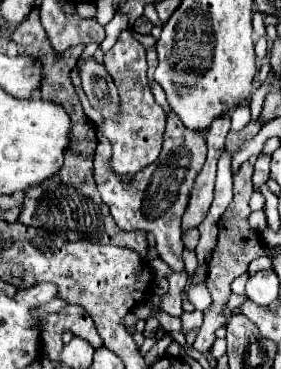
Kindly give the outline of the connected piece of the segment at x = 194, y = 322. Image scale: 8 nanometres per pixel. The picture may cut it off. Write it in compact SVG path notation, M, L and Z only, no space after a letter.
M196 310L196 312L192 312L192 314L182 314L180 316L180 320L182 320L182 328L180 328L180 332L186 336L188 332L192 332L192 330L198 330L200 326L202 326L202 320L204 320L204 314L200 312L200 310Z

